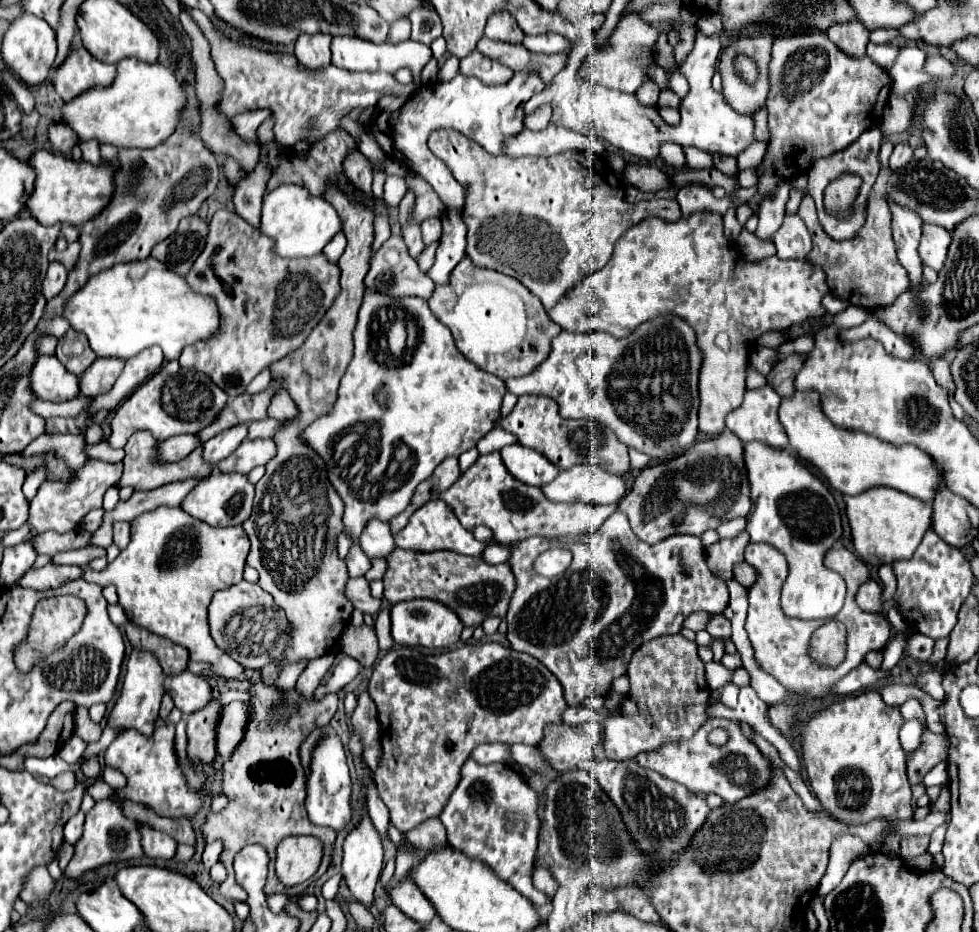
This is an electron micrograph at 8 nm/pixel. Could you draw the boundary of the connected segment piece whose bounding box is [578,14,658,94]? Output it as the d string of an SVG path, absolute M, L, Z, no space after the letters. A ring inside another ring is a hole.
M624 14L622 20L618 22L616 30L610 36L610 48L606 52L602 52L602 50L590 52L578 70L578 78L590 80L592 84L598 84L598 86L606 86L606 88L614 88L614 90L620 90L626 94L634 94L640 88L642 80L646 78L646 72L642 72L642 68L638 68L638 64L634 64L634 60L630 60L630 56L634 56L634 52L638 52L638 48L642 48L642 44L646 44L646 52L652 54L656 38L658 38L656 28L642 24L640 18L634 14Z

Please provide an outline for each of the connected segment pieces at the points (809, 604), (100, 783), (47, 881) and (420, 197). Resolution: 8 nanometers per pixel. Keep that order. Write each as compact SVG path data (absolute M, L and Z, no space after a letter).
M758 442L744 444L744 448L754 502L746 530L752 542L768 542L788 560L790 574L782 588L784 614L802 620L834 618L840 612L846 594L842 576L830 572L822 564L826 552L842 536L842 518L834 496L824 482L814 476L792 452L770 448Z
M96 778L96 780L88 786L88 794L90 794L94 800L106 800L106 798L114 796L114 790L112 790L102 778Z
M34 868L34 872L30 872L30 880L26 882L26 888L22 890L22 900L28 904L34 904L38 900L48 900L52 890L54 890L56 882L52 880L52 876L48 874L46 868Z
M406 172L406 186L416 194L416 208L414 208L414 220L426 220L426 218L438 218L444 210L442 200L434 192L434 188L416 172Z

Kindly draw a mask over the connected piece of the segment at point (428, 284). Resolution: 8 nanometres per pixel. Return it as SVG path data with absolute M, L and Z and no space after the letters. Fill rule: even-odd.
M390 236L382 248L372 256L370 262L370 272L366 276L366 286L374 292L380 294L388 294L388 296L396 296L396 298L404 298L404 296L420 296L424 300L428 300L436 288L436 284L432 282L430 276L426 276L424 272L420 272L418 264L414 258L410 258L408 248L402 240L402 236ZM394 278L394 284L392 284Z

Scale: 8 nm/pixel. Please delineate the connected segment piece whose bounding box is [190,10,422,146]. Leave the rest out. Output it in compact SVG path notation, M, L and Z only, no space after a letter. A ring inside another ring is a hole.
M190 10L190 14L200 24L204 36L208 38L212 46L212 60L218 68L218 74L224 80L222 104L220 104L222 112L226 112L226 116L232 118L258 108L272 110L276 118L276 128L274 128L276 142L282 146L292 146L294 142L304 138L316 142L328 132L336 130L340 118L346 112L354 108L368 108L386 94L410 98L410 94L416 94L422 88L420 84L400 84L392 74L384 74L384 72L376 72L376 74L348 72L336 68L334 64L320 70L302 68L296 56L260 52L256 48L238 46L230 40L224 40L214 30L208 16L204 16L198 10Z

